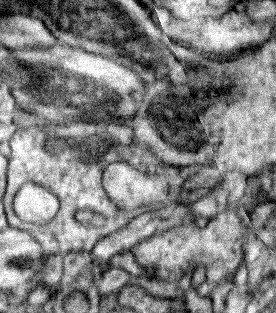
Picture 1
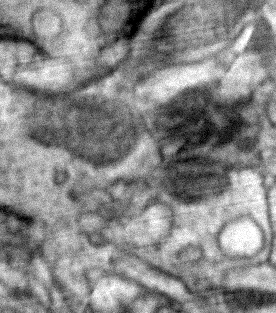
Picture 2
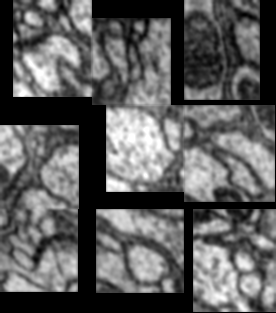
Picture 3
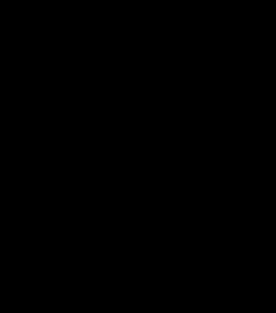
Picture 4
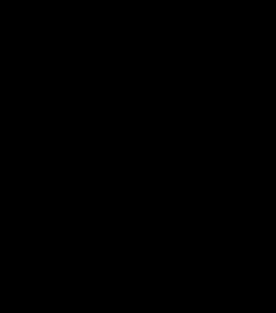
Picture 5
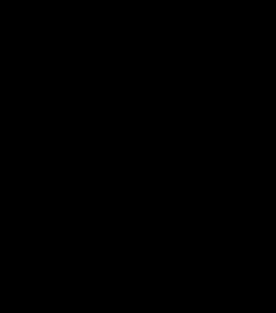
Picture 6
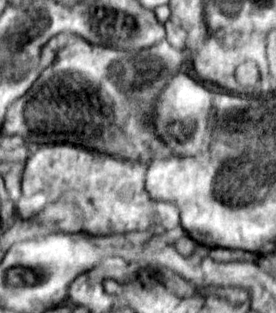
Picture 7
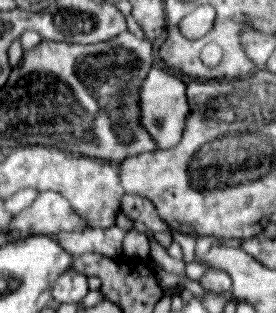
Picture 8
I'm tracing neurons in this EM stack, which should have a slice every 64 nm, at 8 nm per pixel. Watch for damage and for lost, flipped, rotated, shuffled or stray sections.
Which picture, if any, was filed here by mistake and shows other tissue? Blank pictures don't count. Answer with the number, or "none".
3

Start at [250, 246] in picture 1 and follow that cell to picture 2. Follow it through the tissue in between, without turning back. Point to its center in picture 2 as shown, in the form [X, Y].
[40, 270]

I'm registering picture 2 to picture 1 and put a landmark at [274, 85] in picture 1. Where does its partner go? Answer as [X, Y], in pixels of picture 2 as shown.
[0, 128]

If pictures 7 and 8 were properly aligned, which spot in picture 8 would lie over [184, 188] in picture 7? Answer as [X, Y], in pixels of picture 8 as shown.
[160, 180]

